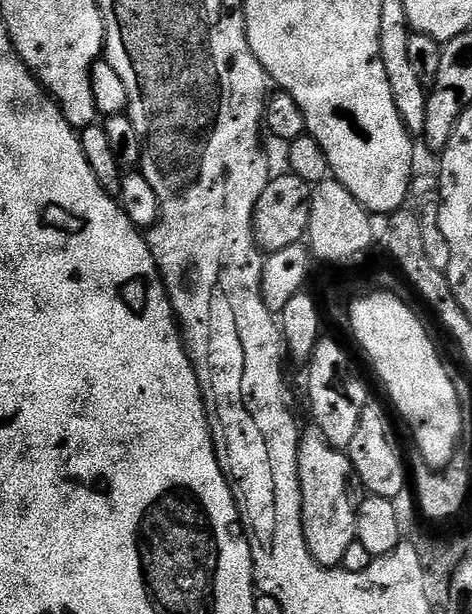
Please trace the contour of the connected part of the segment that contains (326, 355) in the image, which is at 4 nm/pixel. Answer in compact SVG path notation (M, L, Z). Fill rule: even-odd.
M322 337L317 340L313 355L307 364L309 370L309 407L317 422L320 438L329 446L345 449L352 444L361 415L367 409L365 387L359 376L353 372L345 351L333 339Z

